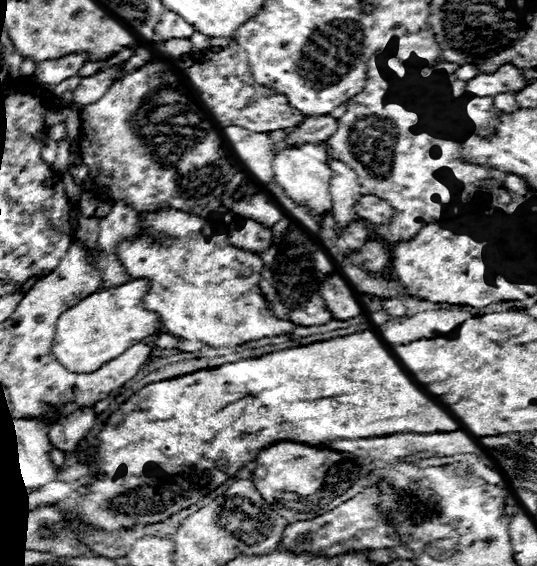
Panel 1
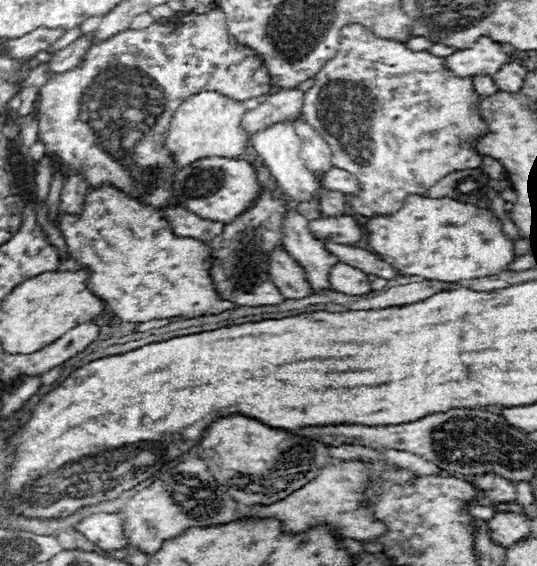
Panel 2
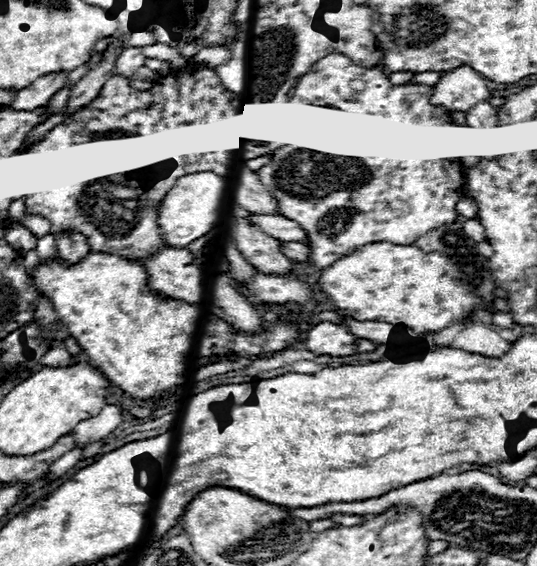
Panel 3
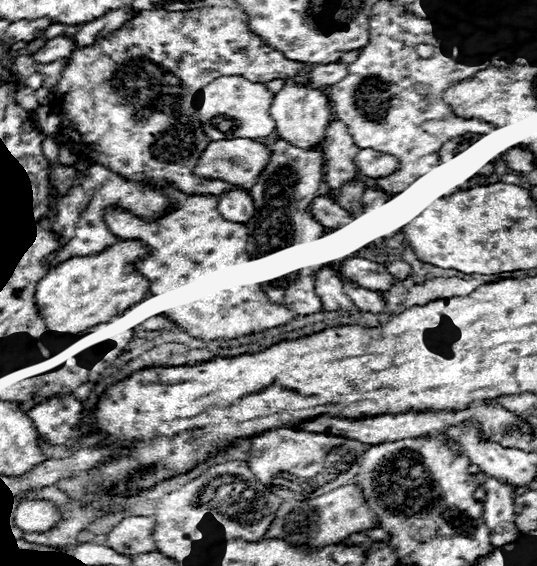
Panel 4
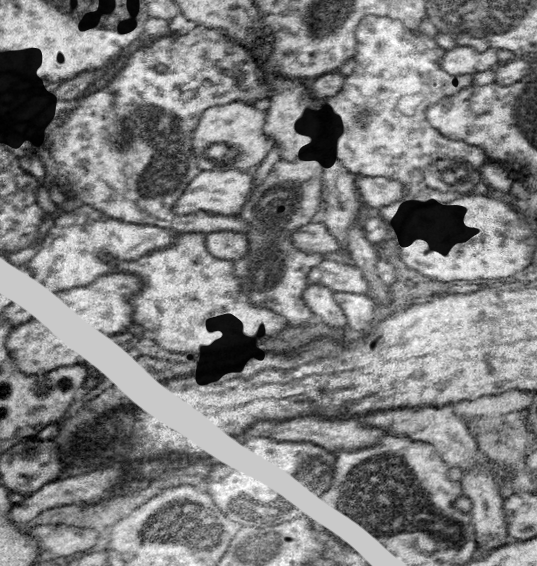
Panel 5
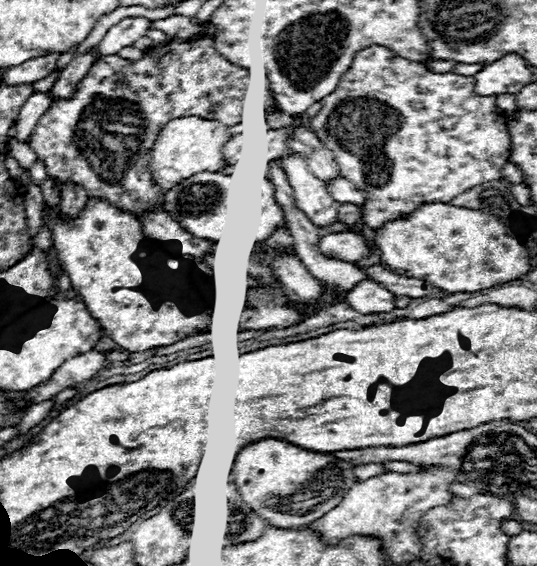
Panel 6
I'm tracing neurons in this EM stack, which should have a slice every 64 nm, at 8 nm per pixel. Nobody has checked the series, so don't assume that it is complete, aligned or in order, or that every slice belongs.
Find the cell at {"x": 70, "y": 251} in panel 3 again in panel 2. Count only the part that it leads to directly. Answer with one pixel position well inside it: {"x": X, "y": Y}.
{"x": 72, "y": 201}

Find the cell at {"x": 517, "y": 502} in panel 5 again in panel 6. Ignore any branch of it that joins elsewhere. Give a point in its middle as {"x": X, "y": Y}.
{"x": 531, "y": 549}

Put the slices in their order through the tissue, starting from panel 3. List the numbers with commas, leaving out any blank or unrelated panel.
3, 6, 2, 1, 4, 5

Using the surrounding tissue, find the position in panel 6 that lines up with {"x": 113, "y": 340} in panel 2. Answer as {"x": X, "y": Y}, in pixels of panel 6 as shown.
{"x": 114, "y": 369}

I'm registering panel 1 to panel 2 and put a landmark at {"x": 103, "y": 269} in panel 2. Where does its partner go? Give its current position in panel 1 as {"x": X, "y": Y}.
{"x": 155, "y": 285}

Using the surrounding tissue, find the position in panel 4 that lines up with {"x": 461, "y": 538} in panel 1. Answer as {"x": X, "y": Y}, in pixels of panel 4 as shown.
{"x": 444, "y": 525}

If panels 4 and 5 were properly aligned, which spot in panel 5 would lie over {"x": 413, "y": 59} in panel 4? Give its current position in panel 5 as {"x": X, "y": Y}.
{"x": 403, "y": 78}

